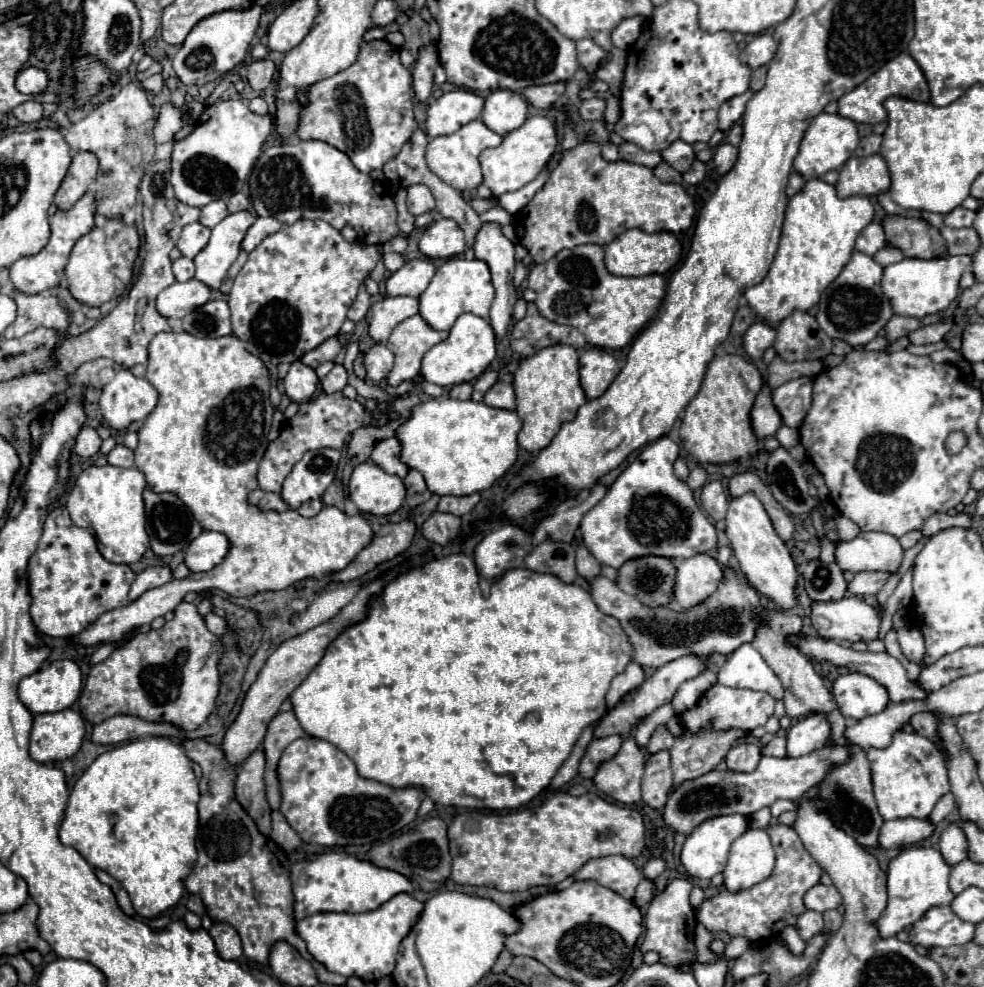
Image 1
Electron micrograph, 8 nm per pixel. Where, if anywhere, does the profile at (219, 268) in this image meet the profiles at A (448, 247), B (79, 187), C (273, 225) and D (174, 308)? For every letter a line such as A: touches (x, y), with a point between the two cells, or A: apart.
A: apart
B: apart
C: touches (246, 232)
D: touches (204, 284)

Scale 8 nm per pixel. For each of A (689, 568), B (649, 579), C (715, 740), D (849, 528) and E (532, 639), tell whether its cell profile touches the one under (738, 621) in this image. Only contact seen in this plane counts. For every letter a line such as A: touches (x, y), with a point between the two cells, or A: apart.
A: touches (709, 595)
B: touches (639, 598)
C: apart
D: apart
E: touches (613, 618)

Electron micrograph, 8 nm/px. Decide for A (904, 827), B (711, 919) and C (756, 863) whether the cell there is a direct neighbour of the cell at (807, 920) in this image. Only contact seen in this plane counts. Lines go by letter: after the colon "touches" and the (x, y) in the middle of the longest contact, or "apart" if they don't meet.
A: apart
B: touches (798, 916)
C: apart

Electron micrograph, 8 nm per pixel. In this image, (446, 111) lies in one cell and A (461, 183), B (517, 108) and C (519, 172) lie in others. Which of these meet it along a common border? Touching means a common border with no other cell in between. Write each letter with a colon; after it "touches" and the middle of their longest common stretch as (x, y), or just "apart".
A: touches (456, 130)
B: touches (482, 106)
C: apart

